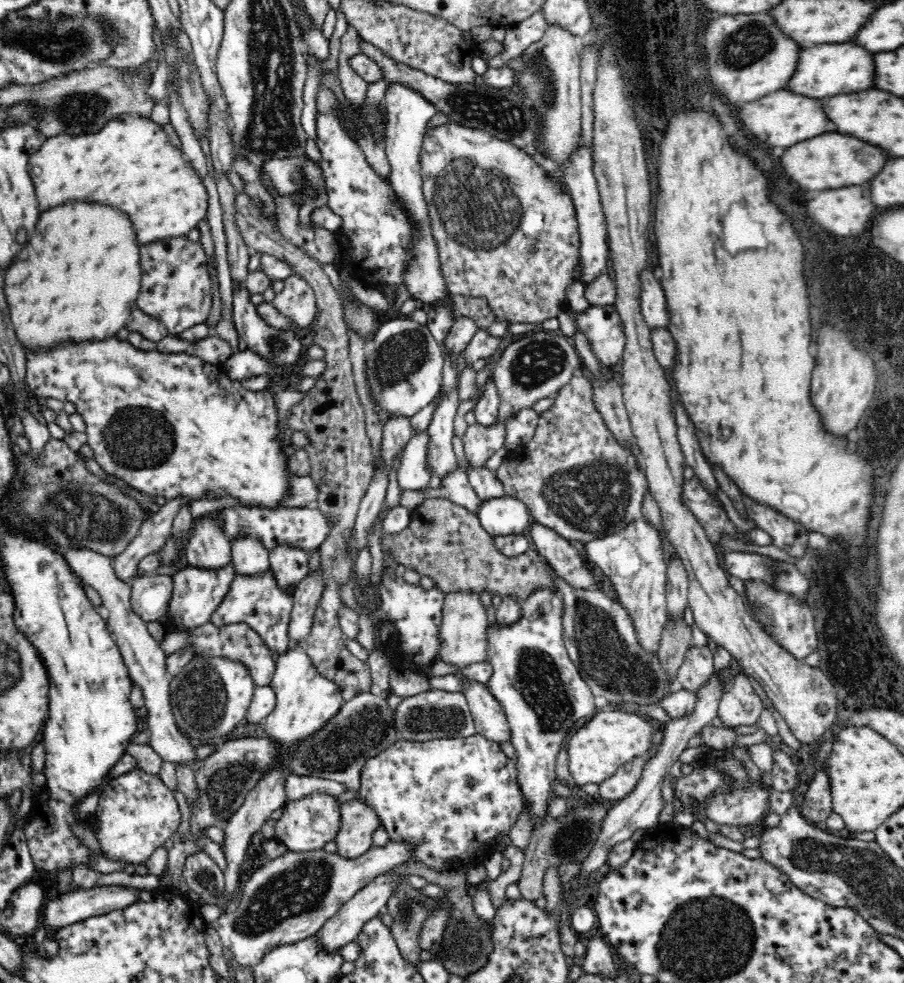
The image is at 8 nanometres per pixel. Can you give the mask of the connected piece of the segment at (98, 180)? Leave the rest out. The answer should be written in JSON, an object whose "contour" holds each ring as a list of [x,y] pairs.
{"contour":[[[122,115],[111,120],[97,133],[80,136],[61,134],[47,138],[38,152],[29,160],[29,175],[34,183],[34,193],[40,212],[56,208],[68,200],[94,200],[110,204],[118,212],[126,212],[134,224],[134,238],[139,247],[154,244],[164,238],[178,238],[196,229],[208,210],[208,194],[194,167],[184,157],[182,142],[171,122],[154,124],[149,117]]]}

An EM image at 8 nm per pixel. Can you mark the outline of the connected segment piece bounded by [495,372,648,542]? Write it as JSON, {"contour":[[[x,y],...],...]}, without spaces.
{"contour":[[[584,372],[575,374],[570,383],[552,396],[552,406],[539,414],[534,436],[509,452],[495,473],[502,481],[505,493],[528,508],[533,522],[551,528],[567,541],[588,542],[620,534],[629,524],[643,518],[642,502],[648,485],[645,471],[608,430],[594,405],[592,387]]]}

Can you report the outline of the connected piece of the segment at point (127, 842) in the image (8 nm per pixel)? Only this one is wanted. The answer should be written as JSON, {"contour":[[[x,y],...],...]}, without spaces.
{"contour":[[[137,767],[108,782],[108,786],[100,794],[98,805],[93,814],[98,820],[98,829],[94,834],[100,843],[102,856],[116,863],[124,863],[124,865],[144,864],[156,849],[164,847],[165,843],[173,838],[182,822],[178,803],[176,803],[170,788],[163,784],[159,776],[151,776]]]}

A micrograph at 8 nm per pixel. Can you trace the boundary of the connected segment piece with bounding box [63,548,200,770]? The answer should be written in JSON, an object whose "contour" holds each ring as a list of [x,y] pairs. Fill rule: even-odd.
{"contour":[[[70,548],[70,552],[64,552],[63,557],[69,567],[79,574],[83,582],[94,588],[101,596],[107,627],[117,642],[131,679],[142,689],[142,695],[144,695],[144,707],[148,713],[149,746],[163,761],[192,764],[196,770],[200,763],[195,763],[195,748],[190,745],[188,738],[180,733],[175,724],[170,703],[171,681],[166,672],[167,655],[160,649],[160,643],[148,633],[146,622],[131,608],[131,583],[125,583],[116,577],[112,556],[104,556],[89,548]]]}

